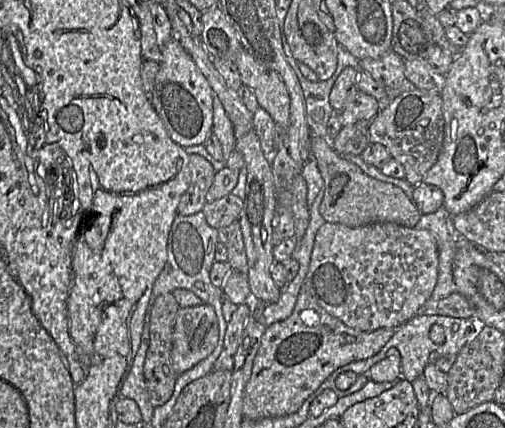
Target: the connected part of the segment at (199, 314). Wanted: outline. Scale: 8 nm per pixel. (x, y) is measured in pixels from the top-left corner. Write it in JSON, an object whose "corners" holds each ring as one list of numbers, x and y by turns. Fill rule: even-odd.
{"corners":[[211,305,183,307,173,330,171,361,179,375,207,358,219,341,219,323]]}

